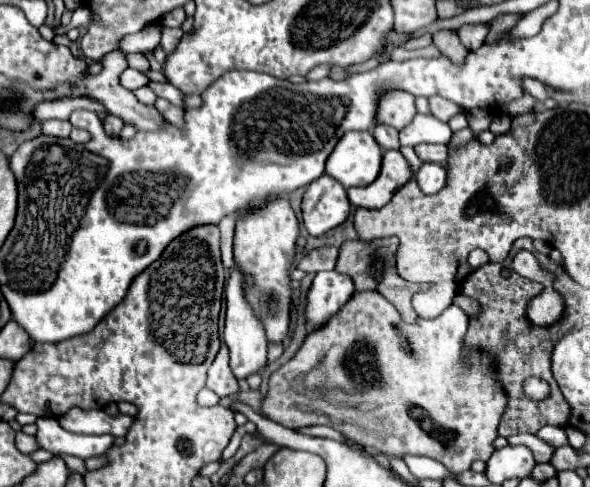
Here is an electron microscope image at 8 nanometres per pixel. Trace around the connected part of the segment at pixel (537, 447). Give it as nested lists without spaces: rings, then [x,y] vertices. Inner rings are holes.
[[[532,434],[510,436],[508,442],[510,442],[510,444],[524,444],[524,446],[528,446],[528,448],[534,452],[536,462],[550,462],[550,458],[552,458],[552,454],[554,454],[554,448],[552,448],[550,444],[546,444],[544,440],[532,436]]]

